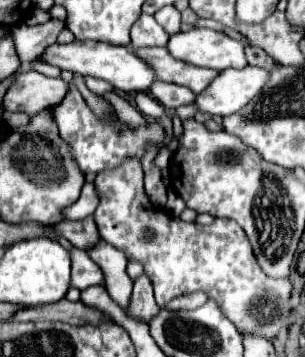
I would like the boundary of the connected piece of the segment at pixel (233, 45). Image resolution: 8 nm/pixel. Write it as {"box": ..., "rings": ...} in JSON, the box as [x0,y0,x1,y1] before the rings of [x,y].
{"box":[168,28,248,72],"rings":[[[210,28],[178,32],[168,40],[168,52],[174,58],[220,72],[226,68],[244,68],[248,64],[244,48],[246,46],[230,34]]]}

